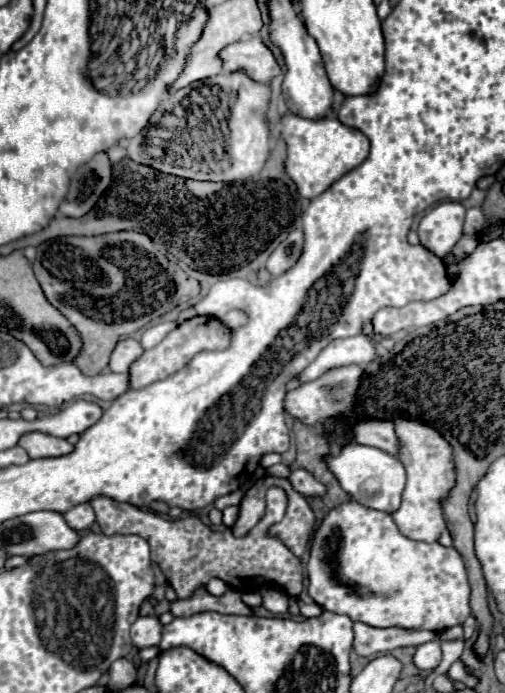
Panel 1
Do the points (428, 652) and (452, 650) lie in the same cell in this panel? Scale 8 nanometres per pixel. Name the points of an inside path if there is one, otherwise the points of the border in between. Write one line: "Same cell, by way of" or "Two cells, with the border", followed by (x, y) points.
Two cells, with the border (433, 674), (434, 670), (439, 666), (439, 663), (442, 661), (442, 649), (440, 646), (440, 642)

